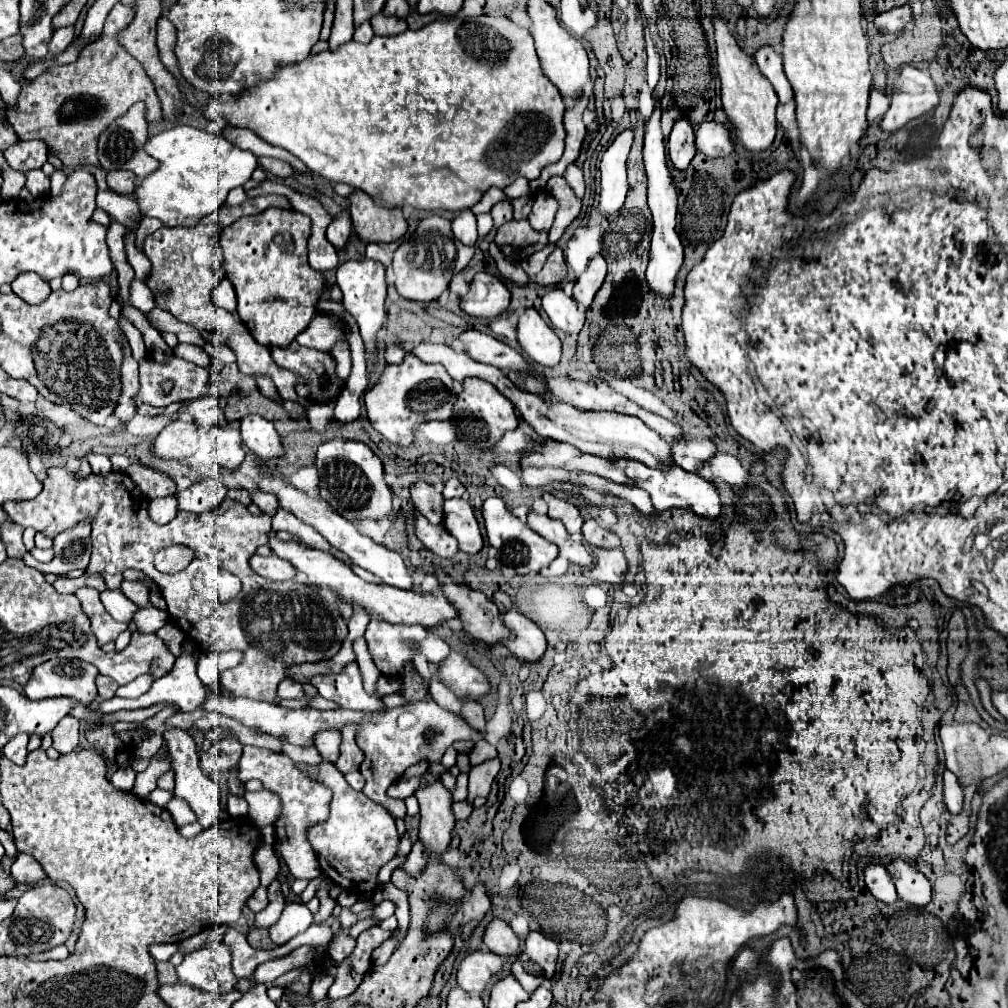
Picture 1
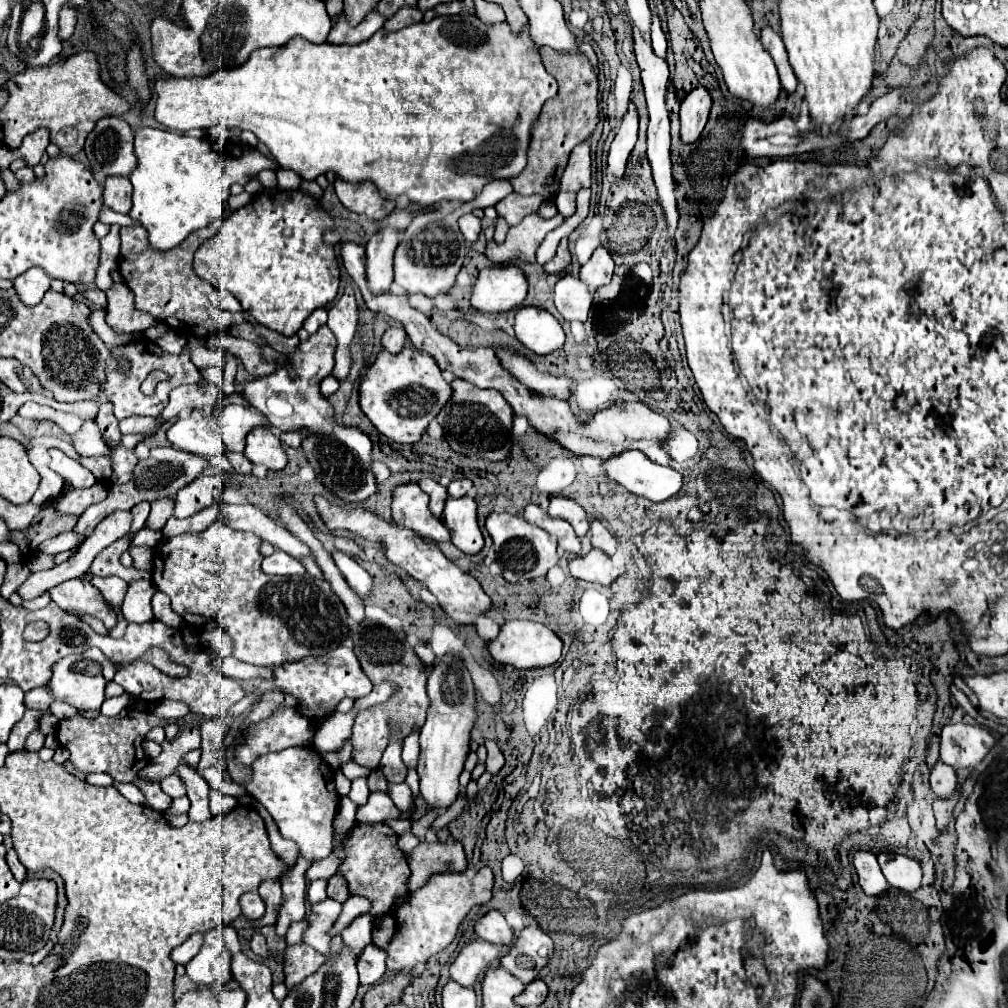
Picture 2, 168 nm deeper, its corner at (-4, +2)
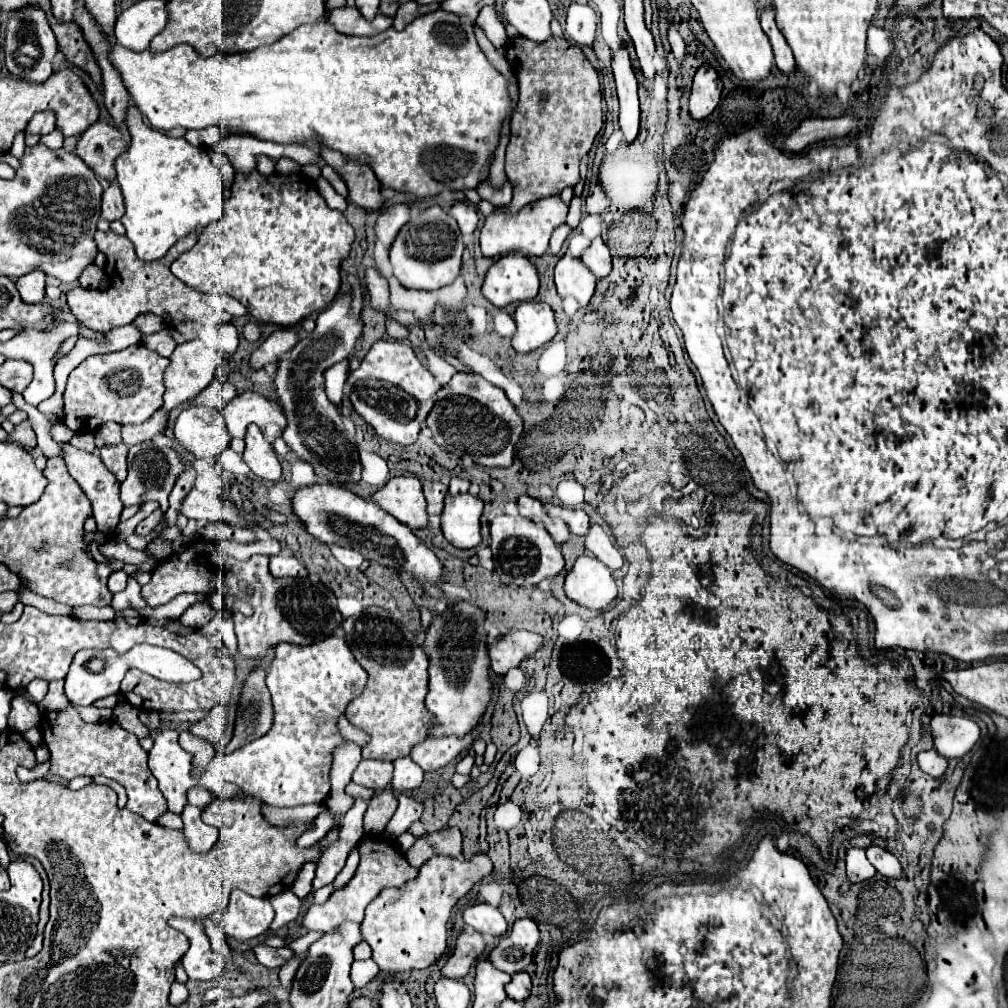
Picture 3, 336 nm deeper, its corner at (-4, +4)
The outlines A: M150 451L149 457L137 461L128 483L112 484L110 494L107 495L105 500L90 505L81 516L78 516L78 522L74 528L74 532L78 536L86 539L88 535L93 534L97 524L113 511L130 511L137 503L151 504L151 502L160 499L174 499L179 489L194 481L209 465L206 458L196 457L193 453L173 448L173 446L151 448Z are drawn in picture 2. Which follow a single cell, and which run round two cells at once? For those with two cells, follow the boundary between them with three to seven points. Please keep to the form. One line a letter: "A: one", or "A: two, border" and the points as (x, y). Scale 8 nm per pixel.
A: one

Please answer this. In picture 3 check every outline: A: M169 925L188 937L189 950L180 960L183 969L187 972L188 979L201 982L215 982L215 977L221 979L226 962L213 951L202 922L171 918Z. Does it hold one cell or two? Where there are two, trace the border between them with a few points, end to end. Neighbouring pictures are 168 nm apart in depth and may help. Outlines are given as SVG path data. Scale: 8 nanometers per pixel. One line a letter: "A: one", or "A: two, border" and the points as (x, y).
A: one

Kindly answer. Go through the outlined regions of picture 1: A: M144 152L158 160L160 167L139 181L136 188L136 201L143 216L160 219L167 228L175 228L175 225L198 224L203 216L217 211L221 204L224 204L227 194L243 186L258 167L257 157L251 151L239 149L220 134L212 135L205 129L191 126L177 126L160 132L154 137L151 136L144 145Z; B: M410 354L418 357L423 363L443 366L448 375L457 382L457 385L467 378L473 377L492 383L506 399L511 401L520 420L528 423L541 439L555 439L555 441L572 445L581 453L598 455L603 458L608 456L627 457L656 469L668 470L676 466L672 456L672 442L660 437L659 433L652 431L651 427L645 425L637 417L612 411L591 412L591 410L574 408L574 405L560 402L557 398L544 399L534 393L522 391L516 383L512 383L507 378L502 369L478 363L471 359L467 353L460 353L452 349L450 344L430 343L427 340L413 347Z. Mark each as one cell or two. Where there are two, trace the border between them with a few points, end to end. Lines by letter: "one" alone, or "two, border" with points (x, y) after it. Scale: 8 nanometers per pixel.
A: one
B: one

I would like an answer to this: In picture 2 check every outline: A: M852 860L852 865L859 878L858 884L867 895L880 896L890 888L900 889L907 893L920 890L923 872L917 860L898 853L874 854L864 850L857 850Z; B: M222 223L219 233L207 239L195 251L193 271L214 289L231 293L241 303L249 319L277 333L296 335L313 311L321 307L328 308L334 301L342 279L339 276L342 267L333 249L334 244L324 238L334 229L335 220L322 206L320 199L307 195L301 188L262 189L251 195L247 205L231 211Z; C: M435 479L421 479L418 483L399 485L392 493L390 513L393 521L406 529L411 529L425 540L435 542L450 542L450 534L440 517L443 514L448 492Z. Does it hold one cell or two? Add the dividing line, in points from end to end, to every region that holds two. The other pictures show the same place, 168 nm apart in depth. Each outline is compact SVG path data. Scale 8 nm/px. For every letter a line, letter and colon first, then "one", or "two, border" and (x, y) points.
A: two, border (876, 854), (875, 858), (879, 868), (890, 887)
B: one
C: two, border (418, 483), (429, 500), (428, 509), (439, 518)

